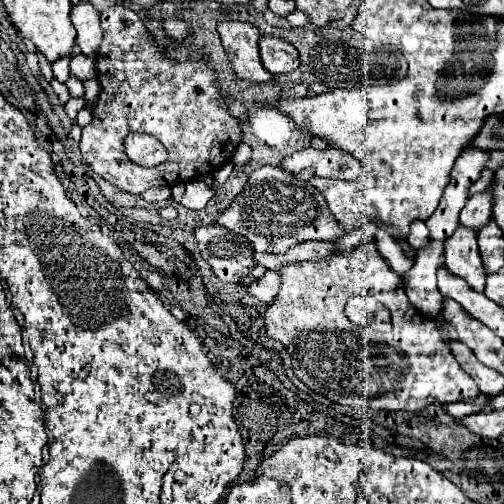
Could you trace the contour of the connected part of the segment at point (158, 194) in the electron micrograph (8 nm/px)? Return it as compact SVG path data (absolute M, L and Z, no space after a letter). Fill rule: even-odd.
M150 188L148 192L142 192L142 198L146 202L164 202L170 198L170 188Z

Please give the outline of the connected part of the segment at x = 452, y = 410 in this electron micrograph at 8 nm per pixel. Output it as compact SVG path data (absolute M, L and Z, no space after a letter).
M458 401L444 406L443 411L454 417L463 418L466 416L466 408L472 408L474 404L475 403Z

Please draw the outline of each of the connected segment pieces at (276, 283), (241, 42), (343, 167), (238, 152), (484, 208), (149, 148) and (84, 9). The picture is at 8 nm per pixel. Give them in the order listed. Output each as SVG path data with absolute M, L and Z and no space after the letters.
M266 272L262 278L258 278L256 282L252 282L246 290L254 298L258 298L260 302L270 304L274 300L278 288L280 288L280 276L278 276L278 272Z
M220 22L218 34L224 52L230 60L230 66L240 80L250 80L250 82L272 80L272 74L266 72L258 54L260 32L256 26L248 22Z
M338 148L298 150L292 156L284 158L282 168L286 168L288 172L300 172L304 168L314 168L316 176L336 178L336 180L358 180L364 172L360 162L354 156L340 152Z
M238 144L238 148L234 150L234 156L232 156L232 162L246 164L246 160L250 160L250 156L252 156L252 148L246 144Z
M482 192L482 194L476 194L472 196L466 206L462 208L460 212L460 224L466 226L466 228L472 228L472 230L480 230L484 228L488 222L490 222L490 210L492 210L492 196L490 192Z
M132 132L124 140L124 152L130 158L130 162L138 166L158 166L168 160L168 152L162 148L154 136L146 136L140 132Z
M80 2L72 6L70 20L78 32L76 46L80 48L80 52L86 56L96 56L100 40L102 40L100 14L88 2Z

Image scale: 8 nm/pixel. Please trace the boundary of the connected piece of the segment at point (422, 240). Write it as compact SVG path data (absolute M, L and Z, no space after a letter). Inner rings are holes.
M414 222L410 226L410 246L422 248L422 246L428 244L428 238L430 236L428 236L428 228L426 228L424 222Z

